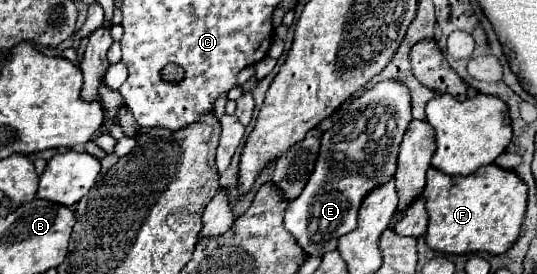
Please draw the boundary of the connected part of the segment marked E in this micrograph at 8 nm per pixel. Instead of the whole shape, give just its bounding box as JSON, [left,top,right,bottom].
[285,80,411,256]

